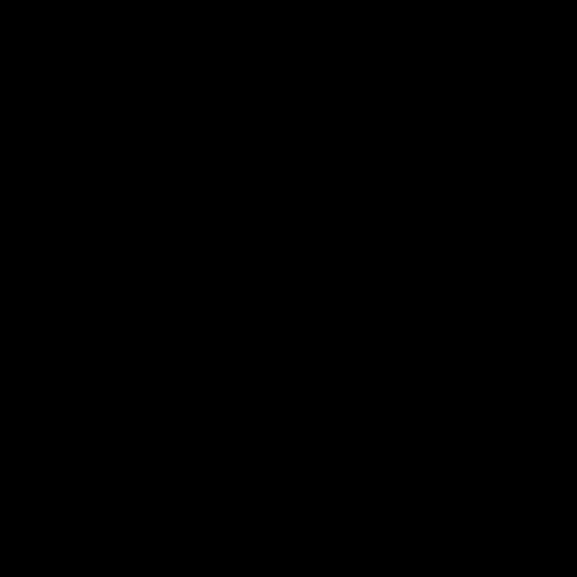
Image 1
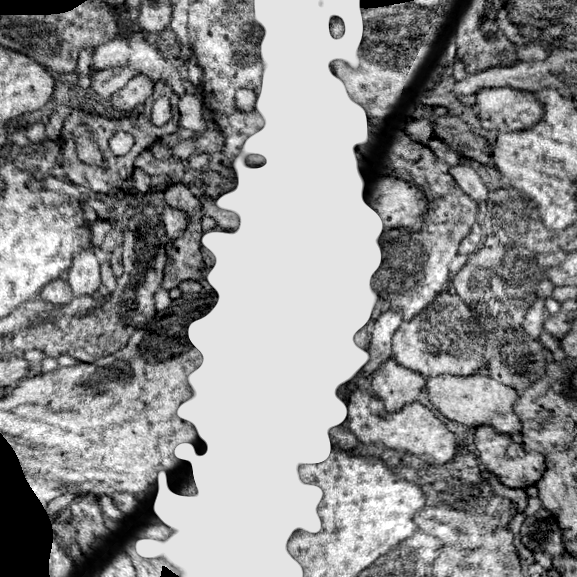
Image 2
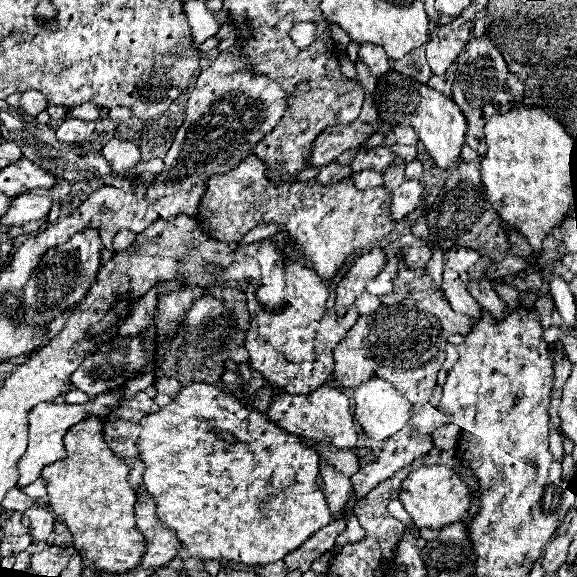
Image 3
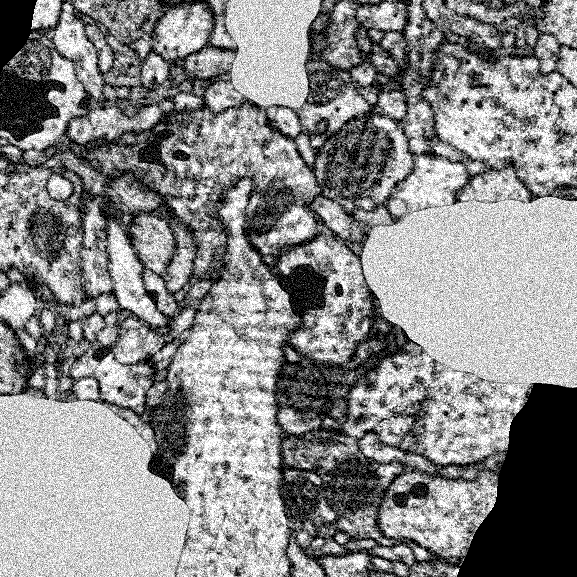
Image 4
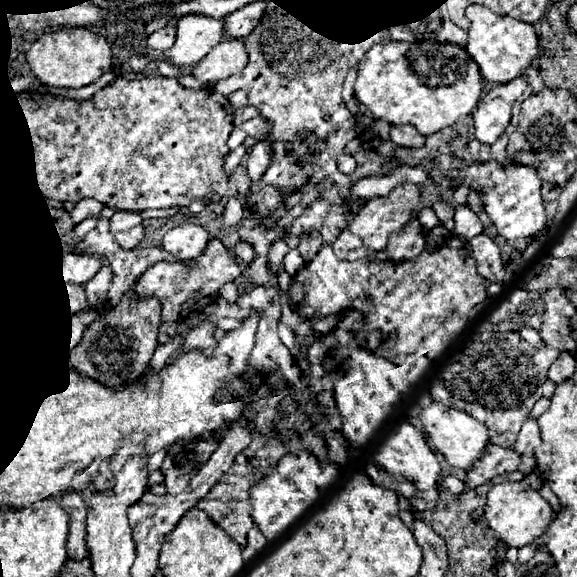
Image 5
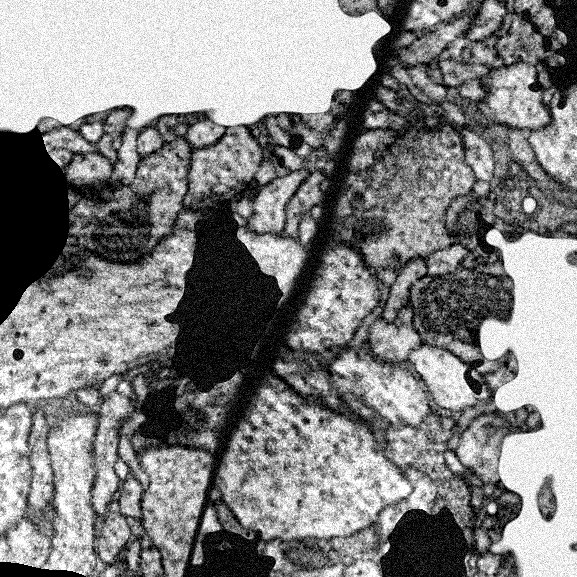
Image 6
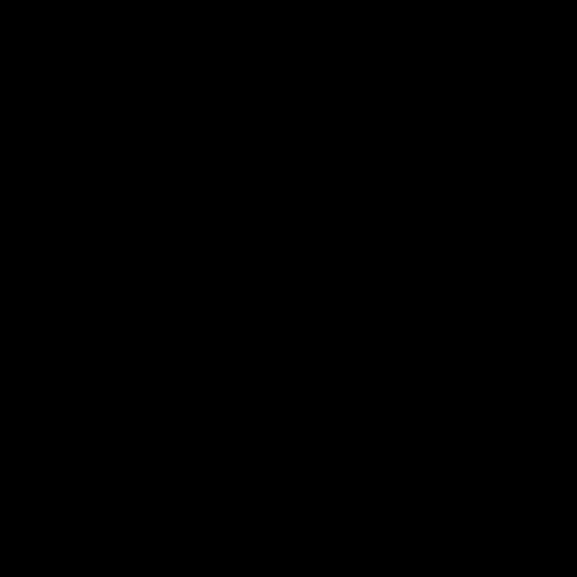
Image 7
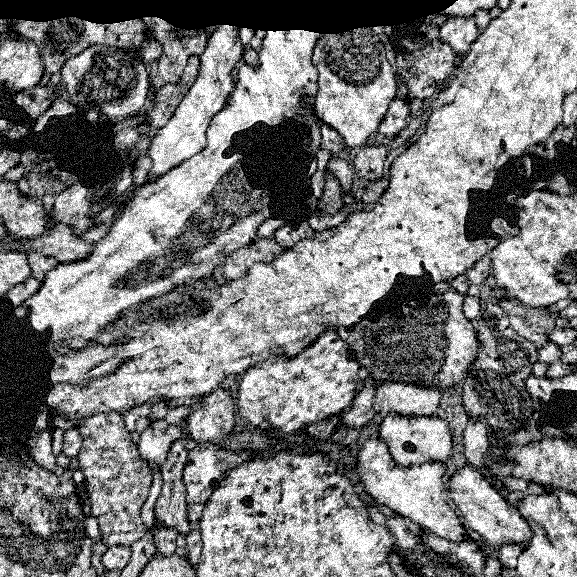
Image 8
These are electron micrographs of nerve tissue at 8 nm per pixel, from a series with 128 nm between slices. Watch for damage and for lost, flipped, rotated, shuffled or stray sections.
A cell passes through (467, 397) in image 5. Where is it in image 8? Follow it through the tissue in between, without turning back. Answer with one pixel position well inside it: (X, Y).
(408, 400)

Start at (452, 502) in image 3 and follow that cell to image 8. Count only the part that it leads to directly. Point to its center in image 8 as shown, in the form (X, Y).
(486, 508)

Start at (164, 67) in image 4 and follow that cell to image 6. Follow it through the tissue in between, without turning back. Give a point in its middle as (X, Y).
(472, 90)

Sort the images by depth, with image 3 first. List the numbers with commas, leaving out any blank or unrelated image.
3, 5, 6, 4, 2, 8

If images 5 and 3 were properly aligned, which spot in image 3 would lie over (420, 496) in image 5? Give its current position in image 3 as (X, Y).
(339, 466)

